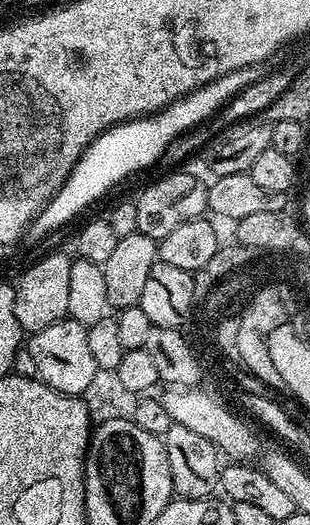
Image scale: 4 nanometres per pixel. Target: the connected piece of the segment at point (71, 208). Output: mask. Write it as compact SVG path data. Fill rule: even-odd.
M255 64L247 68L235 68L235 72L227 72L227 76L219 76L203 84L186 98L177 98L164 110L134 118L102 132L81 153L80 160L59 188L57 195L29 223L27 234L41 239L53 230L62 229L66 225L64 222L69 222L76 214L83 213L96 198L103 197L116 182L123 181L128 174L133 174L136 170L147 169L152 162L160 163L161 154L173 140L197 127L204 127L214 115L224 109L226 103L232 101L242 90L255 85L260 78L259 70L255 70Z

